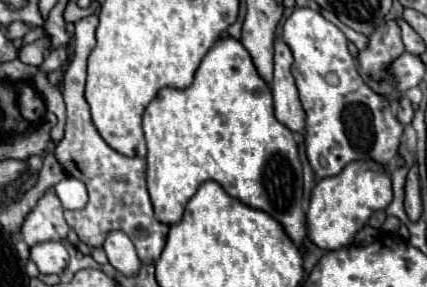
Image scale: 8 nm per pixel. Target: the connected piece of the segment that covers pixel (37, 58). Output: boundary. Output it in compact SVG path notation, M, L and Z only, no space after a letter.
M36 40L34 44L28 44L20 50L18 58L24 62L24 64L30 64L30 66L40 66L42 60L44 60L44 50L48 48L48 40Z

